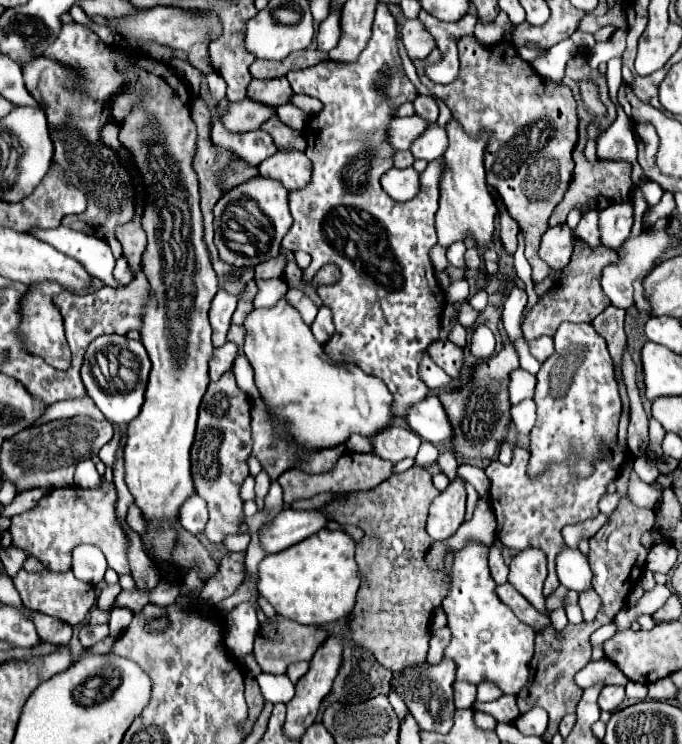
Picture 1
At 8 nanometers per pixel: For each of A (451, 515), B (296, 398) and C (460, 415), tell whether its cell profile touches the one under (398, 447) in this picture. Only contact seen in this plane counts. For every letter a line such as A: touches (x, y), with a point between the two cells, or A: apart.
A: apart
B: touches (381, 429)
C: apart

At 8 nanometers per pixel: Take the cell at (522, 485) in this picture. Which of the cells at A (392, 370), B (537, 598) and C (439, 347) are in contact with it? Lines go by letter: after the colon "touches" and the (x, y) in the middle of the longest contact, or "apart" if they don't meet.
A: apart
B: touches (546, 564)
C: apart

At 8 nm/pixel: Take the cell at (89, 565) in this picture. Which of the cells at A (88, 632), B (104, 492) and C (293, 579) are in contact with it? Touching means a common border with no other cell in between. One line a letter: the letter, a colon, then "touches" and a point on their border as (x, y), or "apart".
A: apart
B: touches (92, 545)
C: apart

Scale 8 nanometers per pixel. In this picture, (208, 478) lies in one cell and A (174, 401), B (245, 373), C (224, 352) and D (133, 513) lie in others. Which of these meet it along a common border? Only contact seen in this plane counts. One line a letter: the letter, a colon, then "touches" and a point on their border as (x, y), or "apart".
A: touches (193, 438)
B: touches (240, 387)
C: touches (220, 376)
D: apart

